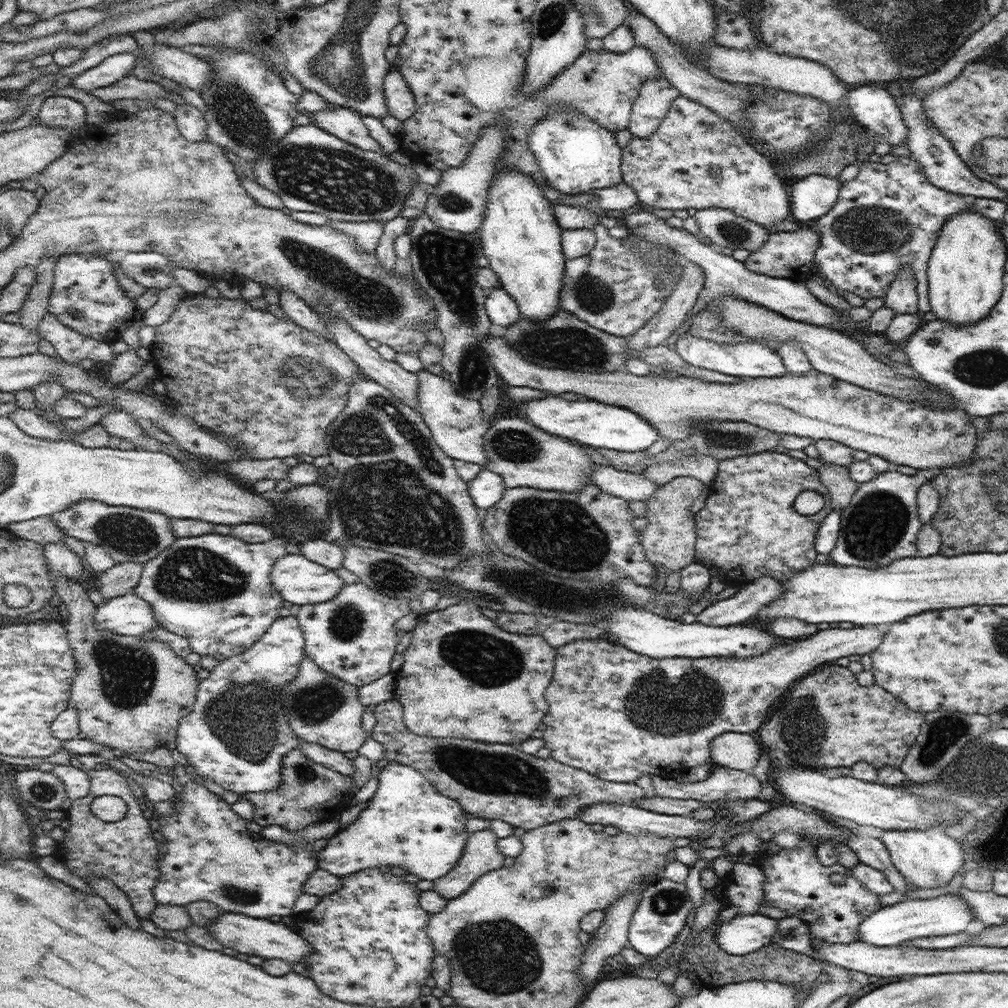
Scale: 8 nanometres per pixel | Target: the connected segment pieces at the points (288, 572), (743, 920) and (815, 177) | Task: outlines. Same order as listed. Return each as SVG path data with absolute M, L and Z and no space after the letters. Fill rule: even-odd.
M285 554L283 558L275 560L271 568L271 586L279 592L279 596L291 604L303 606L303 604L321 604L339 594L343 588L341 578L335 574L335 570L329 570L303 554Z
M737 914L731 922L721 922L715 930L717 946L731 956L751 954L775 938L779 920L763 914Z
M809 174L805 178L793 180L787 188L791 218L797 222L819 220L835 206L839 188L841 182L819 174Z

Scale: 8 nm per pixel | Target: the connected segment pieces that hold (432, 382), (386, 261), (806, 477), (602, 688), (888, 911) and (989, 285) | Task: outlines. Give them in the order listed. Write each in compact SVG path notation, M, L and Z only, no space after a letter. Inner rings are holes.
M427 370L417 374L419 378L419 396L417 396L417 412L421 412L423 422L427 424L433 442L439 450L451 460L465 460L479 466L487 466L487 458L483 452L483 434L491 426L493 420L487 420L481 412L479 400L469 400L455 392L451 380L443 380Z
M397 216L395 220L389 220L389 222L383 224L383 232L381 232L381 238L379 238L377 248L375 248L375 258L385 270L395 270L393 244L399 236L409 232L409 226L411 226L411 222L401 218L401 216Z
M761 452L753 456L735 456L721 460L717 466L717 476L709 484L711 496L707 496L705 506L693 516L695 518L695 558L705 560L727 584L747 584L761 574L773 576L777 582L791 578L797 570L815 564L815 534L825 522L825 516L831 514L833 506L829 502L829 492L819 480L819 472L809 468L805 462L795 460L779 452ZM803 490L815 490L825 498L823 510L811 516L801 516L793 510L793 498Z
M839 626L839 628L829 628L829 630L821 630L809 638L801 638L797 642L787 642L783 646L771 648L765 654L753 656L753 658L745 658L745 660L733 660L733 658L697 658L697 660L689 660L689 658L647 658L647 656L639 656L635 652L631 652L629 648L621 646L621 644L613 644L607 638L597 638L597 640L573 640L561 648L555 650L555 662L553 662L553 676L549 680L549 688L545 690L545 700L547 700L547 714L541 720L541 730L543 736L541 740L545 740L543 748L549 748L551 758L555 758L561 764L573 766L577 770L585 770L589 774L595 774L603 780L609 782L635 782L639 776L643 776L645 772L649 776L659 776L659 778L675 778L679 772L687 772L691 768L703 766L707 762L711 762L711 740L723 732L737 732L737 734L751 734L757 732L763 726L763 718L767 708L779 698L783 696L783 692L789 688L789 684L793 684L795 680L801 680L803 676L807 676L809 672L817 670L817 666L829 664L829 662L837 662L839 658L851 658L851 656L869 656L871 652L875 652L875 648L879 648L879 644L883 642L883 636L887 632L887 626Z
M945 894L931 900L905 900L893 906L881 906L877 912L867 916L859 924L859 942L875 946L875 948L891 948L903 942L913 942L915 938L925 936L949 936L961 934L965 926L973 920L973 910L963 902L961 896Z
M975 210L949 216L927 260L929 312L933 312L935 320L943 320L951 326L967 326L983 320L1001 298L1005 254L1005 238L999 228L993 226L993 220Z

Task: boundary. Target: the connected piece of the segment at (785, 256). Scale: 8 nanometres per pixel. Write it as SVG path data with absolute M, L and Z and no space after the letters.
M815 230L775 232L767 234L767 240L759 252L751 252L743 262L747 270L773 276L793 278L795 272L809 272L815 268L813 254L819 246L819 234Z

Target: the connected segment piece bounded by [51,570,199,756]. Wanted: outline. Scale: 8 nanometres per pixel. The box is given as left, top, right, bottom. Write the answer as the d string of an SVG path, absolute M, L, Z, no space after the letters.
M51 570L61 602L67 606L67 630L75 646L77 678L71 690L71 706L79 708L79 728L87 740L117 748L129 756L153 752L171 742L179 732L179 720L191 716L197 700L195 672L169 644L123 636L97 628L99 606L75 578L61 578Z

